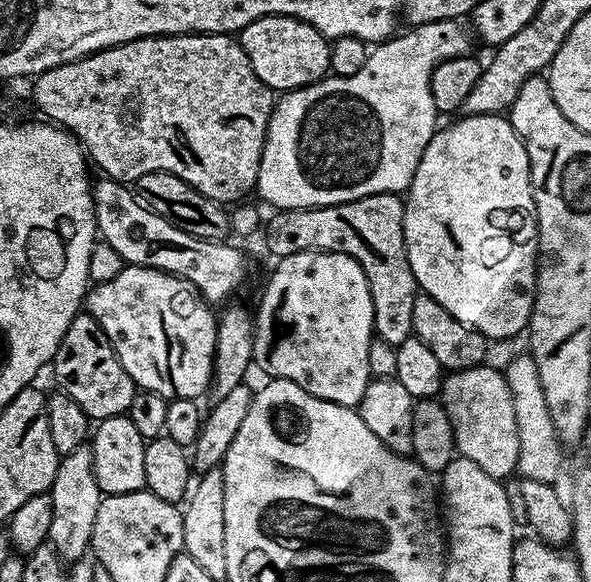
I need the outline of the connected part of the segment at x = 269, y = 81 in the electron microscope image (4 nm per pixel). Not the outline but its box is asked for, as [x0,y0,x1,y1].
[238,16,331,93]

